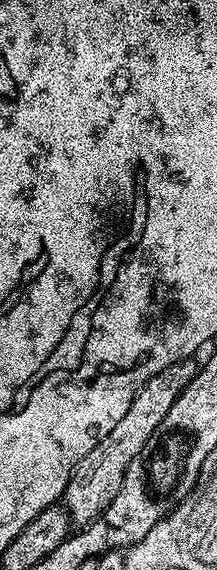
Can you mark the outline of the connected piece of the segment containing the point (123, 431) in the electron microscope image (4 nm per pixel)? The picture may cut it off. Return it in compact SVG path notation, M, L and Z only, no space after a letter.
M191 359L173 363L165 367L165 371L157 371L157 375L150 377L141 387L129 411L125 411L125 416L118 421L117 427L113 427L113 431L109 431L109 435L105 435L105 439L101 439L101 443L97 443L97 447L93 447L93 451L89 451L89 455L85 455L85 459L75 465L61 501L68 517L76 526L82 527L102 518L109 503L113 503L117 491L121 491L121 479L125 479L129 463L133 463L137 451L141 451L141 447L149 443L165 411L169 411L169 407L177 403L181 391L185 391L185 387L193 383L198 373L199 365Z

